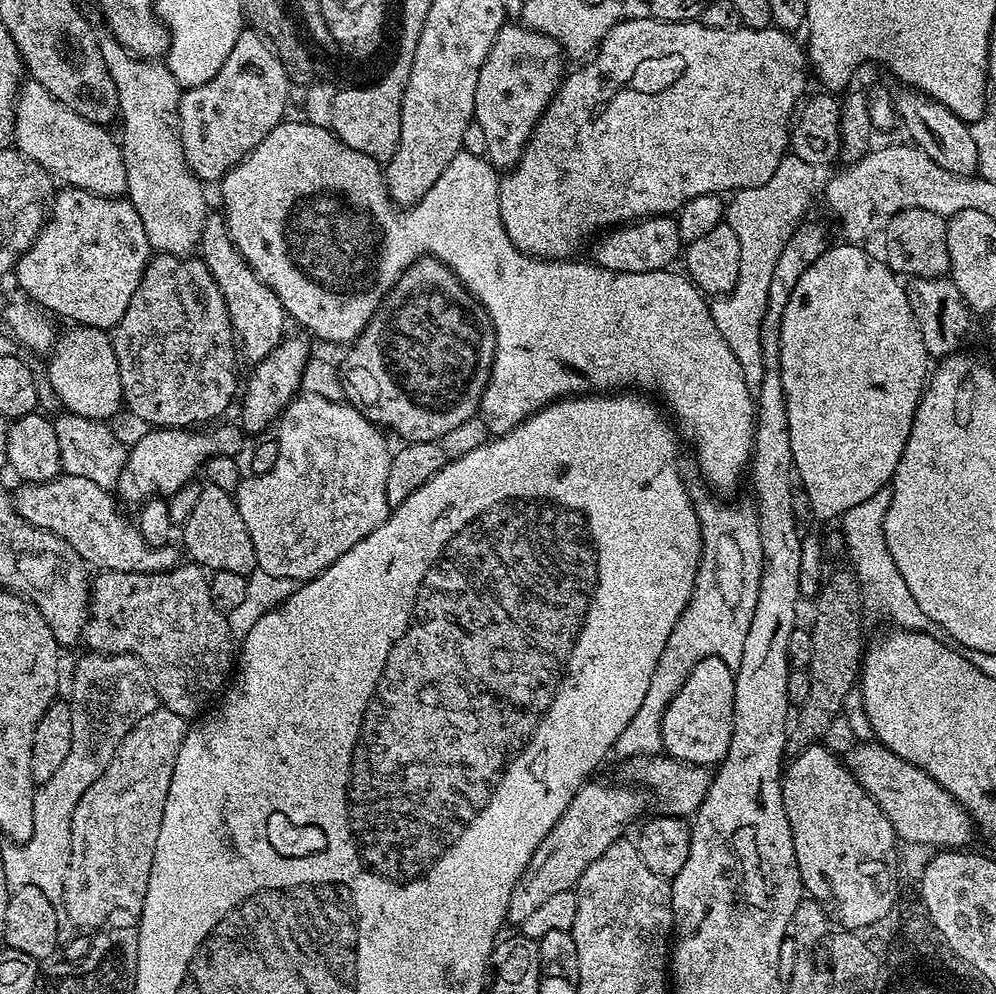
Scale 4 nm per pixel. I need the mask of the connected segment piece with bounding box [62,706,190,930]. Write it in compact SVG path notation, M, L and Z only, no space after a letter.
M156 707L153 712L146 714L146 718L142 718L142 722L138 722L138 726L134 726L134 730L130 730L130 734L126 734L126 738L122 738L122 742L116 747L116 752L112 756L110 766L106 766L106 770L98 778L98 782L94 782L94 786L90 786L90 790L86 790L86 794L82 794L78 806L74 806L72 861L68 867L68 876L64 879L64 906L62 912L77 929L103 930L109 926L132 926L139 921L142 906L146 902L146 894L148 893L150 870L154 862L154 850L158 846L158 830L162 830L162 814L166 810L166 794L170 790L170 778L174 774L174 762L178 758L178 750L182 746L189 727L189 721L185 717L174 714L169 708Z

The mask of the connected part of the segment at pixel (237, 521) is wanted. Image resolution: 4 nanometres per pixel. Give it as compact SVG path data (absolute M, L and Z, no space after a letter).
M205 483L194 511L182 525L182 532L182 548L187 559L209 573L230 570L247 577L257 571L254 542L250 542L250 530L246 530L246 522L242 522L242 514L238 514L233 493Z

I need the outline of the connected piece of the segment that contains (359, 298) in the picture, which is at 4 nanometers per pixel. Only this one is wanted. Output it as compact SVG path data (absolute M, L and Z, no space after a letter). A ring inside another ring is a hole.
M290 120L274 126L274 130L270 130L270 134L266 134L266 138L262 138L262 142L258 142L258 146L249 156L244 157L240 163L234 165L225 174L223 180L219 181L218 188L220 188L221 198L224 199L222 215L224 223L228 226L229 238L232 239L245 262L255 270L256 275L268 283L269 287L272 287L274 294L278 294L285 313L291 319L293 316L302 327L309 328L320 340L337 340L338 343L345 344L345 346L351 345L363 334L364 327L369 324L372 315L378 310L378 300L376 304L376 296L368 288L382 283L384 272L380 268L372 268L372 264L384 259L388 260L388 264L392 268L406 269L415 260L421 259L422 254L427 254L429 257L444 261L452 269L454 275L460 279L460 283L468 289L480 307L487 312L488 319L496 328L496 357L492 363L492 377L489 378L488 388L480 399L479 410L479 415L488 425L489 433L510 432L513 428L517 428L523 420L533 416L535 412L539 412L547 404L553 404L556 400L581 394L608 394L613 390L631 389L633 387L631 384L637 384L640 387L637 389L643 390L645 393L657 392L658 395L664 396L665 402L668 403L669 409L667 408L667 411L674 417L683 439L685 436L686 439L696 443L696 464L700 467L701 474L704 475L705 481L703 480L703 483L709 489L715 490L717 493L728 492L739 482L743 472L745 475L746 465L752 459L752 443L756 433L754 392L742 374L742 366L738 366L738 358L734 358L734 350L730 350L726 338L722 338L718 326L714 326L712 310L705 294L692 283L687 275L681 274L679 276L676 270L626 274L600 268L594 262L583 264L580 258L545 260L518 250L514 246L514 242L510 242L510 238L506 234L506 226L502 226L500 180L497 169L493 168L483 155L475 156L468 150L461 150L452 159L450 166L446 166L446 170L442 170L442 178L438 178L438 182L434 182L434 186L420 199L420 203L401 210L392 203L388 196L388 187L378 161L346 146L336 137L335 132L329 129L319 128L300 120L300 124L296 120ZM283 260L285 276L276 276L276 264L282 263Z

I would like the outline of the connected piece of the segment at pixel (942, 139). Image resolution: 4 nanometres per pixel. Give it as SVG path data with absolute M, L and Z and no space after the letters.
M907 86L897 87L892 92L892 101L896 107L902 128L908 131L907 139L917 148L934 158L942 170L950 170L959 176L975 176L979 166L978 147L972 137L971 127L958 119L946 106L931 100L925 92L918 92Z

